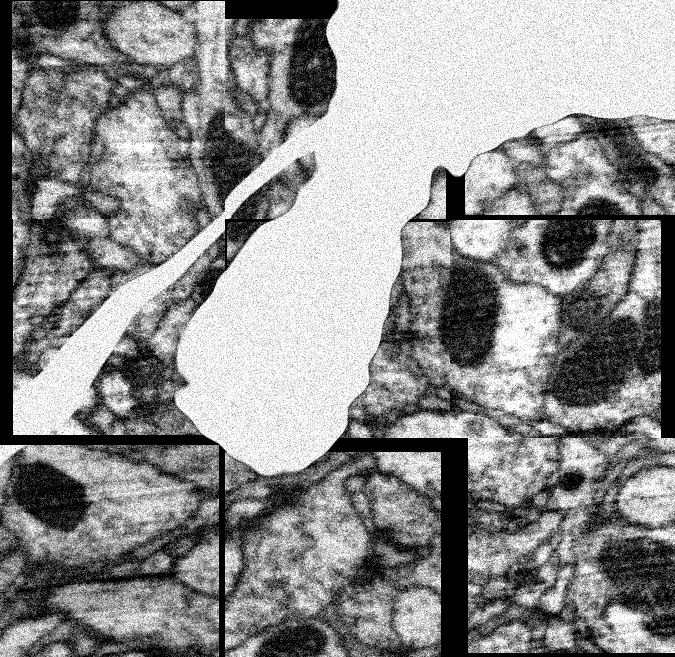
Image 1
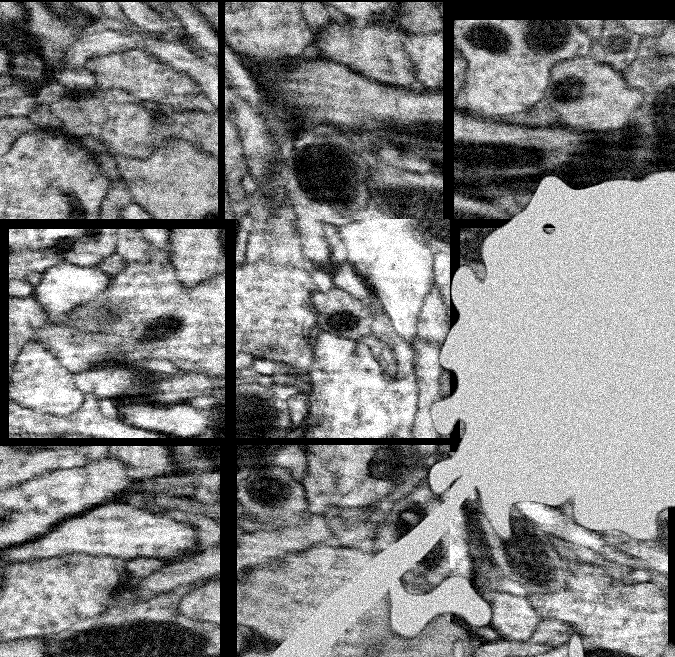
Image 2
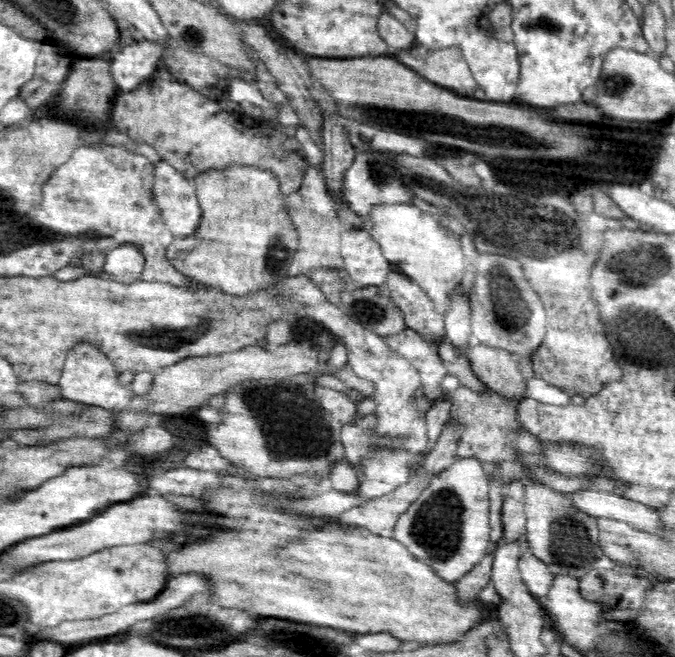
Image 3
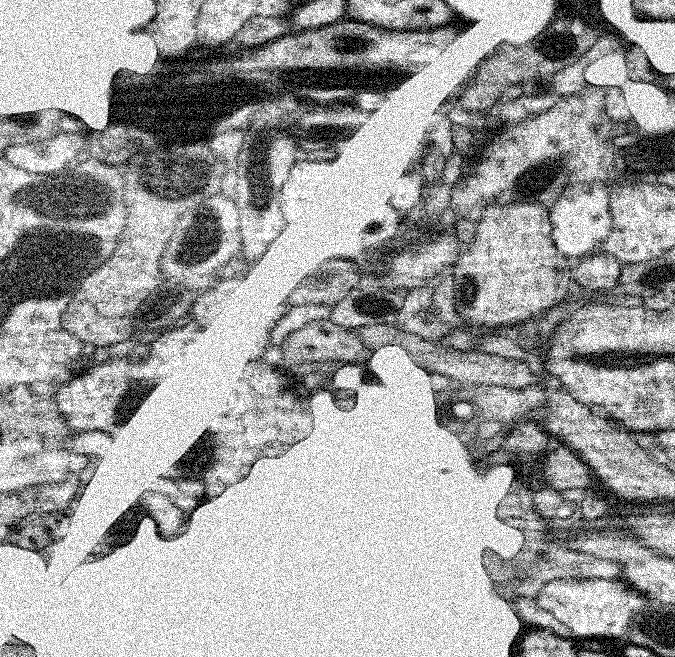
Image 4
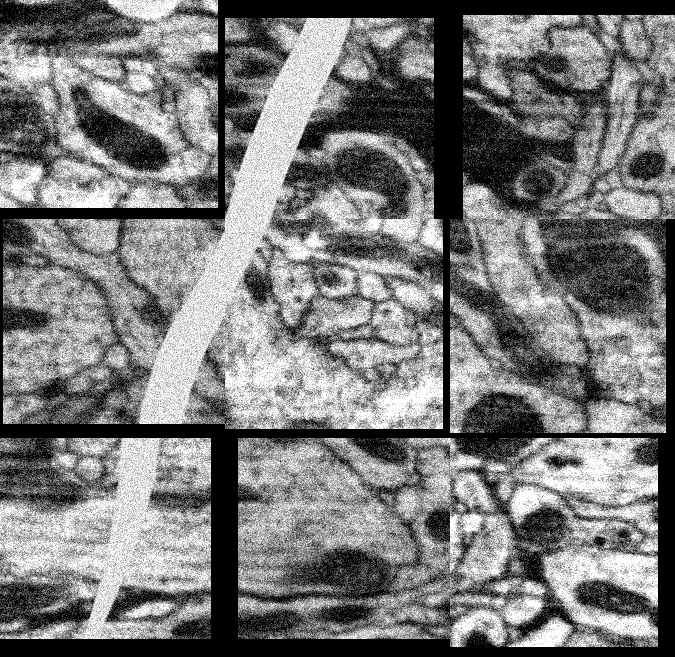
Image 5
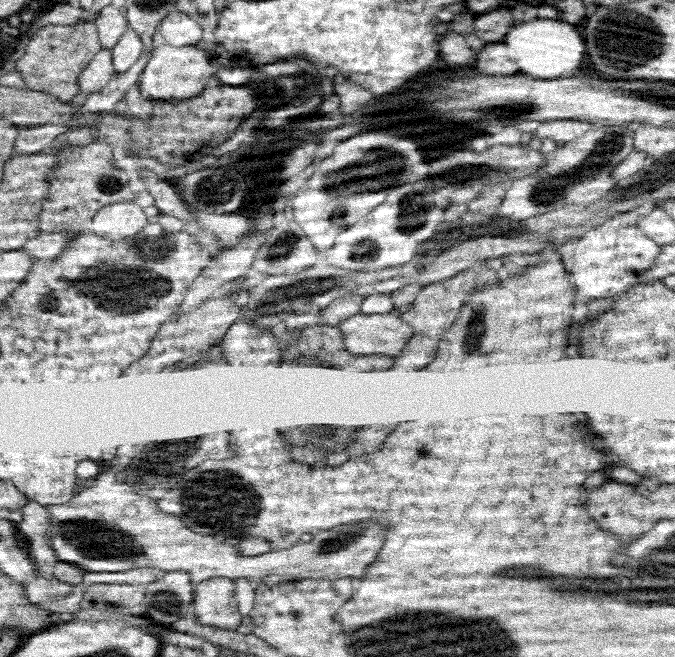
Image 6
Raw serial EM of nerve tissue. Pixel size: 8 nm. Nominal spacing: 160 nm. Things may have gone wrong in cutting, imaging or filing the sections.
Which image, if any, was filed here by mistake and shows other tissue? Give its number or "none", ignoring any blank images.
1

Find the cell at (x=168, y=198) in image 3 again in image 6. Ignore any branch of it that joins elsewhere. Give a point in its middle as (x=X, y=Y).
(x=660, y=228)

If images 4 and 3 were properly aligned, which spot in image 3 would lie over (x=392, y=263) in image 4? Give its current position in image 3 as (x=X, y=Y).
(x=354, y=258)

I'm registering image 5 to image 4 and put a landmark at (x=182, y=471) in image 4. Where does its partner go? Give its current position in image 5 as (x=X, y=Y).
(x=504, y=445)

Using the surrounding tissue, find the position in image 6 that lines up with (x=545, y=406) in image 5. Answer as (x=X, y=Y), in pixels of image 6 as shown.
(x=174, y=478)

